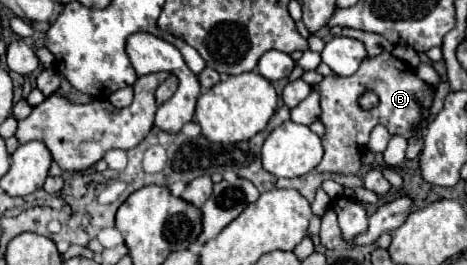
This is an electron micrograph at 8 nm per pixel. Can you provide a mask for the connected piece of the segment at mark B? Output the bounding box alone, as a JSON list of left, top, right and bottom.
[315,52,433,174]

